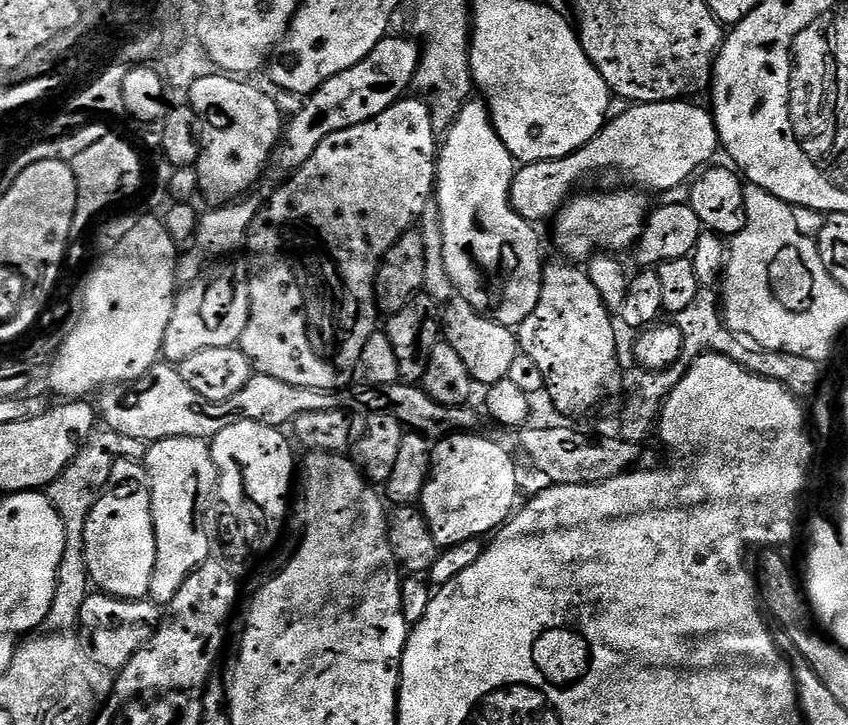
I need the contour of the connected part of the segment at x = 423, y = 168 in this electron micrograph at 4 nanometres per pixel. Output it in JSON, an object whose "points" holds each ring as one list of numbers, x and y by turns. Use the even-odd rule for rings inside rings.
{"points":[[401,98,391,104,378,118,367,120,356,126,350,126,344,130,338,130,310,154,310,158,302,167,296,169,287,177,288,180,266,203,256,215,256,221,246,237,246,249,248,248,248,321,246,328,240,335,238,345,240,352,252,363,253,369,259,375,278,378,278,382,286,382,290,386,302,386,319,392,330,392,349,387,356,375,356,362,364,344,371,338,374,325,372,325,372,312,374,313,374,285,376,282,376,271,380,268,383,260,398,242,398,238,405,232,417,227,419,218,428,207,431,198,436,192,436,162,438,159,438,136,436,140,437,121,432,115,432,109,428,107,423,99,408,100]]}

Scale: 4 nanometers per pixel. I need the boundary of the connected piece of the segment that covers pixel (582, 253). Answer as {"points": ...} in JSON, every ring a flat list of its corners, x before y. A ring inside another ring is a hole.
{"points":[[632,186,616,188,613,192,576,194,556,213,556,244,572,262,588,262,597,254,621,254,635,249,650,217,648,200,643,191]]}

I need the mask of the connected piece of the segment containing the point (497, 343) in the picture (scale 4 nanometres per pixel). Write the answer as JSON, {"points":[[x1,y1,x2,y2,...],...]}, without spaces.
{"points":[[456,298,443,309,442,336,447,344,456,351,458,358,462,358,466,370,471,374,477,385,491,386,497,384,499,380,508,379,510,366,514,366,514,358,518,355,518,336,509,325,499,324,498,321,493,320,481,309,473,308,467,300]]}

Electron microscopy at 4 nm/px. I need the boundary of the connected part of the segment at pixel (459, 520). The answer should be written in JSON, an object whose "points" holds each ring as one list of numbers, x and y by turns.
{"points":[[480,434,446,436,437,439,432,449,432,468,418,504,441,549,495,533,517,507,520,476,511,454,502,445,476,435]]}

